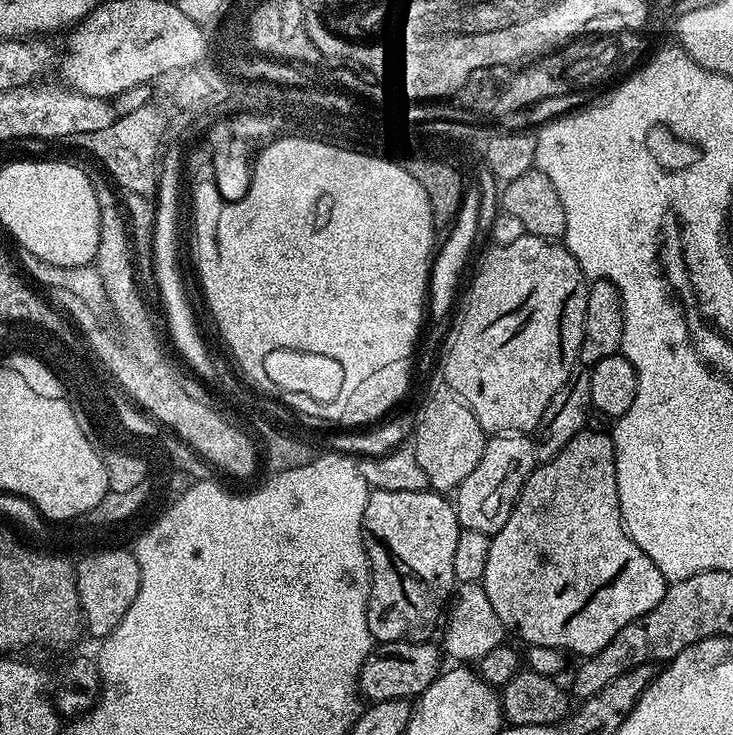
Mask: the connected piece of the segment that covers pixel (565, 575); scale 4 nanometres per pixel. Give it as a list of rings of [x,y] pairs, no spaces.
[[[585,430],[575,436],[559,454],[536,467],[529,474],[524,487],[520,489],[520,495],[515,497],[510,518],[506,518],[506,526],[502,526],[502,530],[498,530],[496,535],[491,537],[491,542],[482,581],[486,597],[489,598],[494,613],[497,614],[505,629],[509,633],[517,632],[528,646],[554,647],[565,654],[573,652],[576,658],[593,656],[601,652],[612,641],[614,634],[618,634],[618,630],[622,630],[622,626],[626,626],[640,616],[646,615],[650,610],[654,610],[654,606],[658,606],[658,602],[662,602],[664,597],[666,581],[658,570],[658,566],[654,566],[654,562],[650,562],[650,558],[646,558],[644,551],[624,531],[624,519],[620,516],[618,486],[616,485],[616,449],[612,446],[611,435],[605,433],[603,436],[600,432]]]

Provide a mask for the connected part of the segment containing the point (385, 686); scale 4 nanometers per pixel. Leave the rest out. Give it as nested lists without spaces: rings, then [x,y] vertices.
[[[409,640],[389,644],[377,643],[360,668],[359,695],[368,702],[412,700],[420,697],[442,671],[440,665],[442,652],[434,645],[432,642],[415,644]]]

